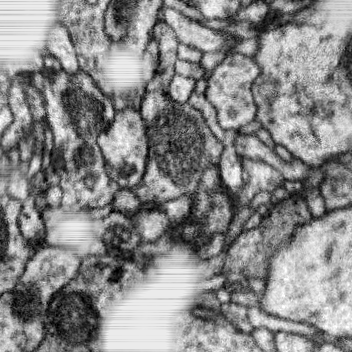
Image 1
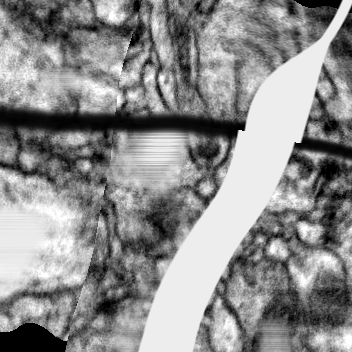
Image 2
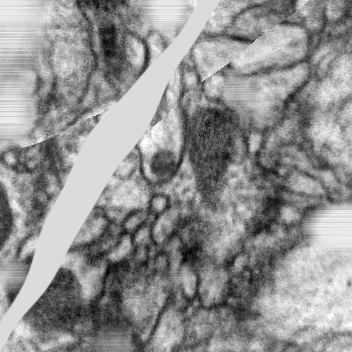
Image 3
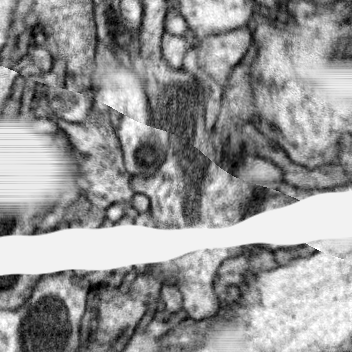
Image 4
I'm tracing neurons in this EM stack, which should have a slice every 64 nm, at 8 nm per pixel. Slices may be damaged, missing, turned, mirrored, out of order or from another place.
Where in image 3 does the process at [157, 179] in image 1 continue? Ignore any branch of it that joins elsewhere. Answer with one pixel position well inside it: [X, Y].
[220, 193]

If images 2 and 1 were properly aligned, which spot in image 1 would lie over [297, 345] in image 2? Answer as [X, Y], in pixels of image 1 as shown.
[60, 342]

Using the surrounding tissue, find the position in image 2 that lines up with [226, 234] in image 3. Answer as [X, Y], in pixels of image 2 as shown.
[131, 215]

